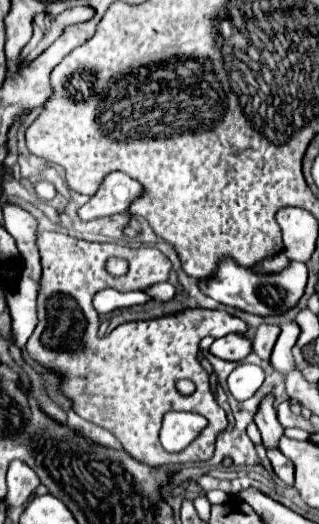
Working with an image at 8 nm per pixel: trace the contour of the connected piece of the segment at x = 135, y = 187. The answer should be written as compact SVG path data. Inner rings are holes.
M113 172L101 184L97 194L83 208L79 208L79 218L93 220L101 216L129 212L129 206L143 194L145 194L145 188L137 180L129 178L123 172Z

